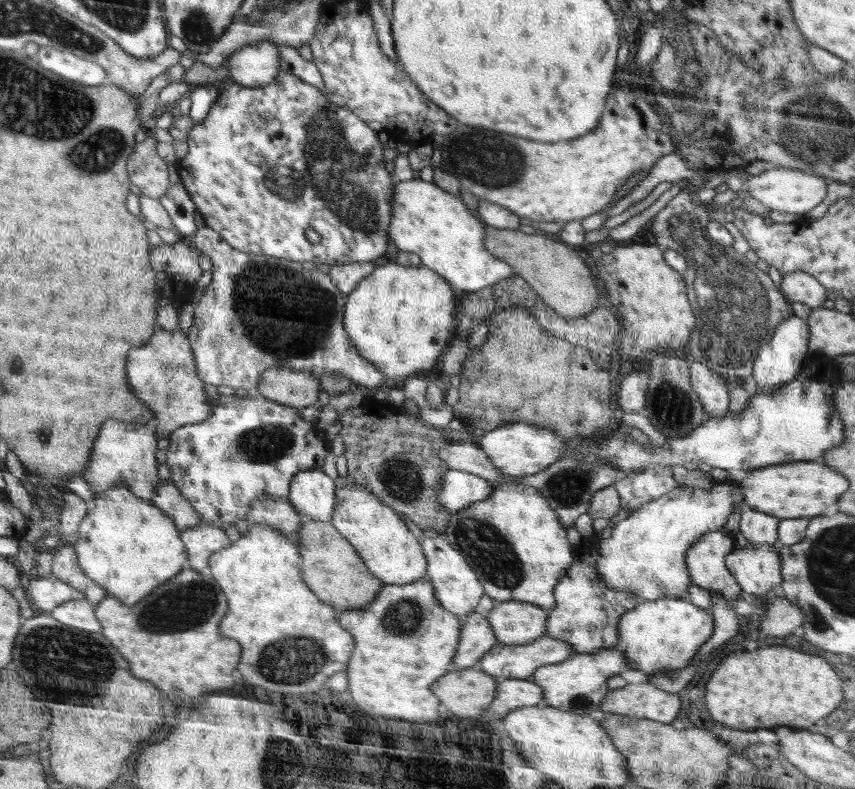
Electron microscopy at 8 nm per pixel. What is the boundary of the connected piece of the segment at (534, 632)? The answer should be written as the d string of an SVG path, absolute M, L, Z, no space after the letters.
M497 602L486 612L498 642L504 645L531 643L546 634L549 613L530 602Z

